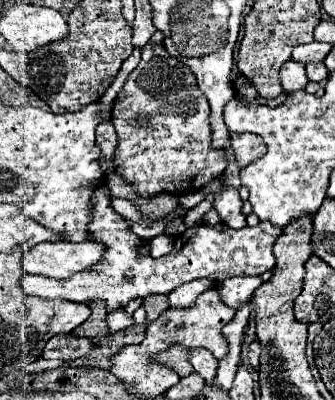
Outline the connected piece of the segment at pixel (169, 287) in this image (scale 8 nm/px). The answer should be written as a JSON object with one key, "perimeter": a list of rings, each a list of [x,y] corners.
{"perimeter":[[[105,185],[97,187],[95,195],[91,197],[91,227],[87,227],[87,231],[91,231],[93,241],[103,243],[107,247],[103,263],[91,267],[91,271],[83,271],[65,281],[23,273],[23,291],[27,295],[39,295],[39,279],[45,279],[41,285],[41,293],[45,299],[67,299],[81,303],[105,299],[107,311],[113,311],[117,307],[127,305],[135,297],[147,297],[151,293],[171,293],[181,283],[189,283],[199,277],[207,277],[211,281],[221,283],[237,275],[261,275],[265,271],[271,271],[275,267],[273,245],[281,235],[279,227],[265,221],[261,221],[257,227],[243,227],[239,231],[227,227],[225,223],[215,227],[197,225],[185,229],[185,233],[181,233],[175,239],[175,249],[169,255],[153,259],[137,251],[141,239],[135,233],[131,233],[127,225],[129,221],[113,211],[109,189]]]}

